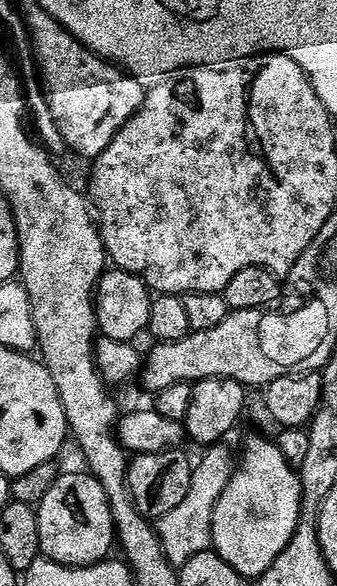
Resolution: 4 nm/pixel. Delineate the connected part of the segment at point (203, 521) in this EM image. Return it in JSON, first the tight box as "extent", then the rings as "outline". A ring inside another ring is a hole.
{"extent":[157,446,233,566],"outline":[[[211,446],[206,449],[207,452],[203,456],[203,460],[207,464],[219,464],[216,468],[198,469],[197,475],[191,481],[191,489],[185,498],[185,502],[181,502],[181,506],[177,506],[177,510],[169,510],[169,514],[165,514],[157,522],[157,531],[160,540],[163,541],[163,554],[172,566],[182,566],[187,564],[197,554],[208,551],[212,547],[211,543],[211,519],[215,513],[215,504],[221,498],[221,494],[225,490],[225,486],[231,481],[233,464],[230,464],[227,459],[230,458],[231,452],[224,446]]]}

